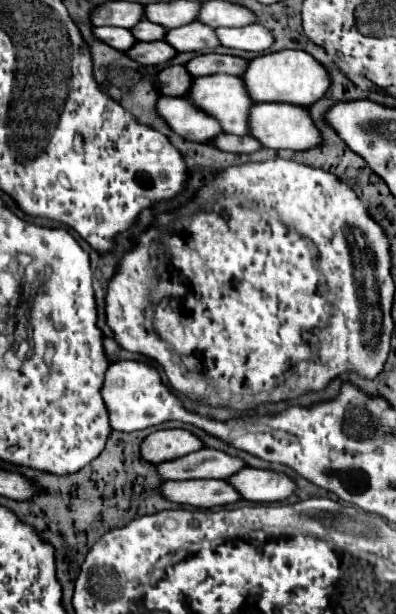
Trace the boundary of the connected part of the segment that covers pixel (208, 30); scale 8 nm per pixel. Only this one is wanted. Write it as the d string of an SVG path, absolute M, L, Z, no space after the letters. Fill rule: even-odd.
M190 22L186 26L168 30L164 40L178 52L214 50L220 46L220 42L216 42L216 30L212 26L204 26L202 22Z

